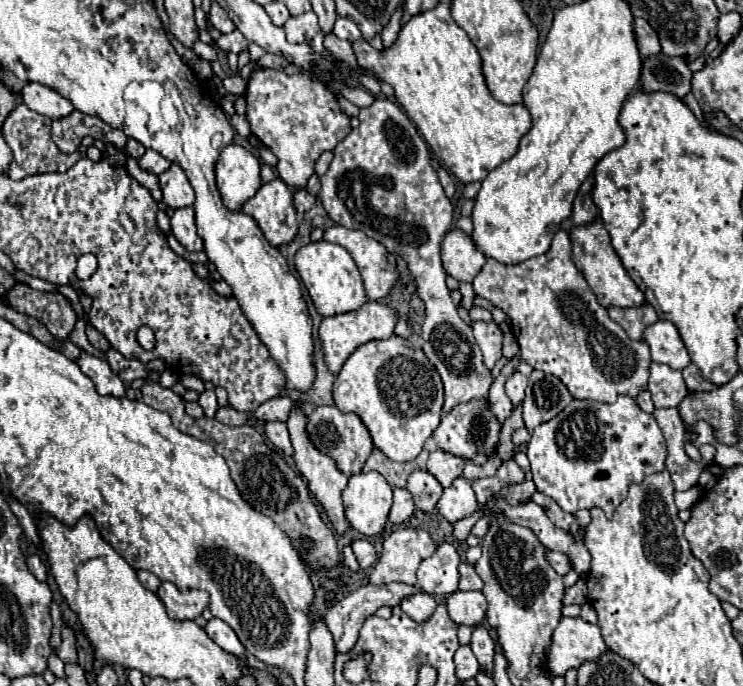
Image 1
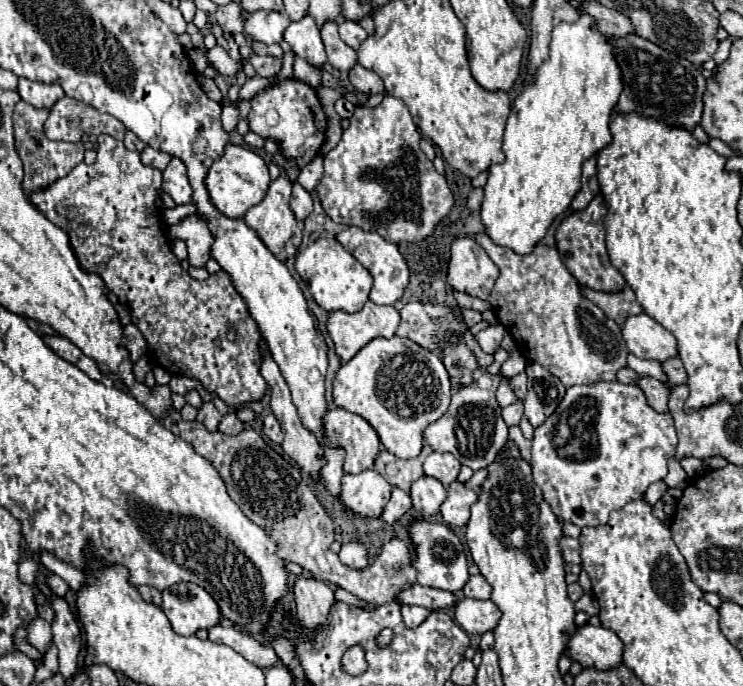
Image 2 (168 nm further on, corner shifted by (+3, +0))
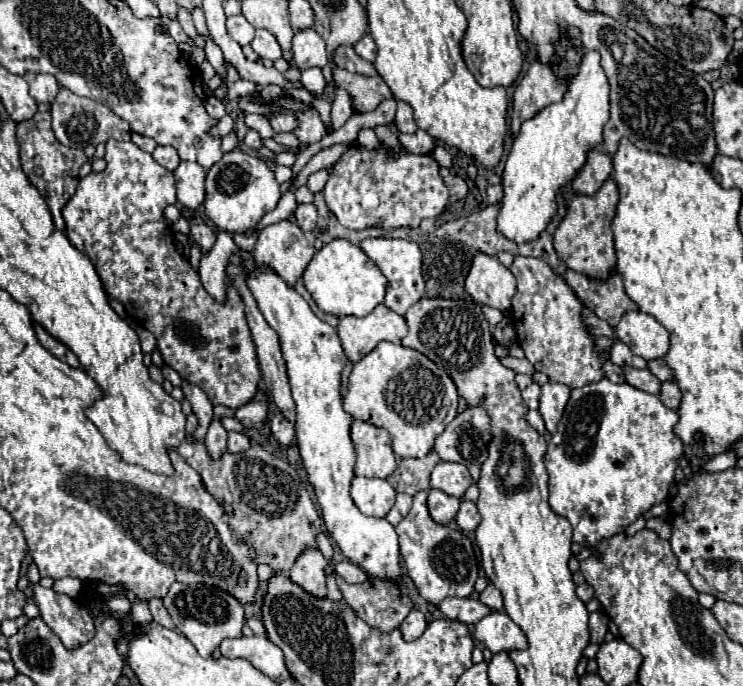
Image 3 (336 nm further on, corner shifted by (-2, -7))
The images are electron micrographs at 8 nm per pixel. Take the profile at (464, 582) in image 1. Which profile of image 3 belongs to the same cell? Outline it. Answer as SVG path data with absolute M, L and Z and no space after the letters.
M491 583L487 585L485 591L479 593L479 601L481 601L483 605L495 609L495 611L503 611L503 597L501 597L501 593L499 593Z

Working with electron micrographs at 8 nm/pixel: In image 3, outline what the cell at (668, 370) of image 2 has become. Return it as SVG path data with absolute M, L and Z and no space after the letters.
M653 359L649 361L649 371L659 379L659 381L673 381L673 375L671 375L671 367L667 367L667 361L665 359Z

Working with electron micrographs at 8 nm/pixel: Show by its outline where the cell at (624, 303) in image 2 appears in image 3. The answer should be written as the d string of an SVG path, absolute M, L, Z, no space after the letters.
M565 271L565 281L569 287L577 293L577 297L583 301L585 307L589 307L599 319L607 321L611 327L617 327L619 319L627 311L637 311L639 307L627 297L623 289L621 277L615 273L607 281L591 281L589 277L575 273L575 271Z

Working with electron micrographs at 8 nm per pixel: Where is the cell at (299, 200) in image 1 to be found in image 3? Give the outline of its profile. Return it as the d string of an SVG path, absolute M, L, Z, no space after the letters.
M297 203L295 219L303 231L313 231L317 223L317 207L313 203Z

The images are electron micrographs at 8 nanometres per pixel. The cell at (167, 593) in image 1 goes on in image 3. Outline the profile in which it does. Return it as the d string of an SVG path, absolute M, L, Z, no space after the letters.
M173 583L169 593L163 597L163 605L169 611L175 627L195 645L201 657L211 657L225 637L241 637L241 627L245 623L243 605L229 593L209 587L209 585L183 585Z

